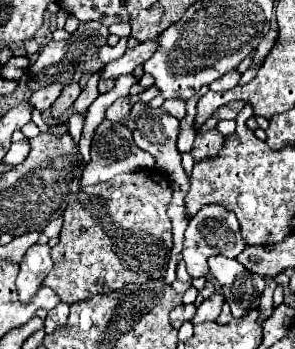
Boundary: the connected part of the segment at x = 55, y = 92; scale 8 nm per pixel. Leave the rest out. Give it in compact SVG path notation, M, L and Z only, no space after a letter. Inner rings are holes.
M55 83L55 85L49 85L49 87L41 89L41 91L35 91L35 93L31 95L29 103L31 103L35 109L45 111L45 109L49 109L49 107L53 105L53 101L59 97L61 89L63 89L63 83Z

